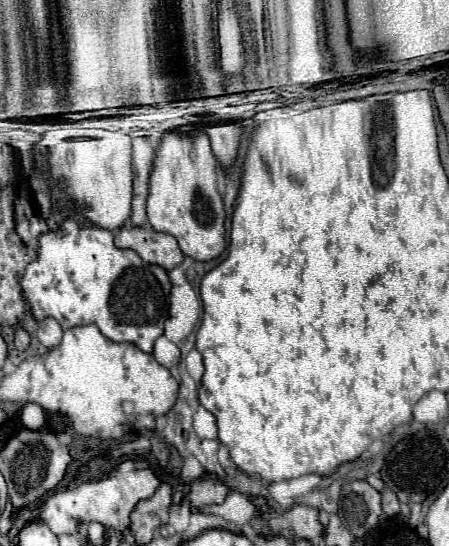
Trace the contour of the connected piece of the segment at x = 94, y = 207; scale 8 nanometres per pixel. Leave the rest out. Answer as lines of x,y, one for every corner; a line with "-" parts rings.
113,133
109,137
83,137
83,141
67,141
65,145
49,147
49,163
51,163
51,175
55,181
59,181
61,193
71,197
79,205
87,205
89,211
85,211
85,217
103,227
103,229
119,229
125,219
131,213
131,137
123,133

